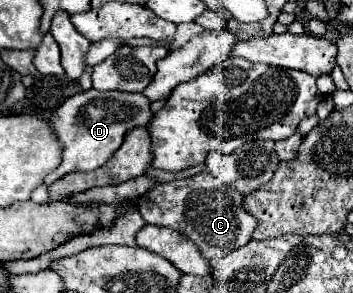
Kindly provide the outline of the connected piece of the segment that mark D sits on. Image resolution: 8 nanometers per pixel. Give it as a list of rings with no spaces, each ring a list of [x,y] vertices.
[[[91,88],[87,92],[69,96],[51,118],[51,126],[55,128],[57,138],[63,142],[65,150],[61,166],[47,176],[45,184],[51,184],[51,180],[59,180],[69,172],[91,172],[95,168],[101,168],[119,150],[125,134],[137,126],[147,126],[151,118],[151,102],[143,94],[99,92]]]

